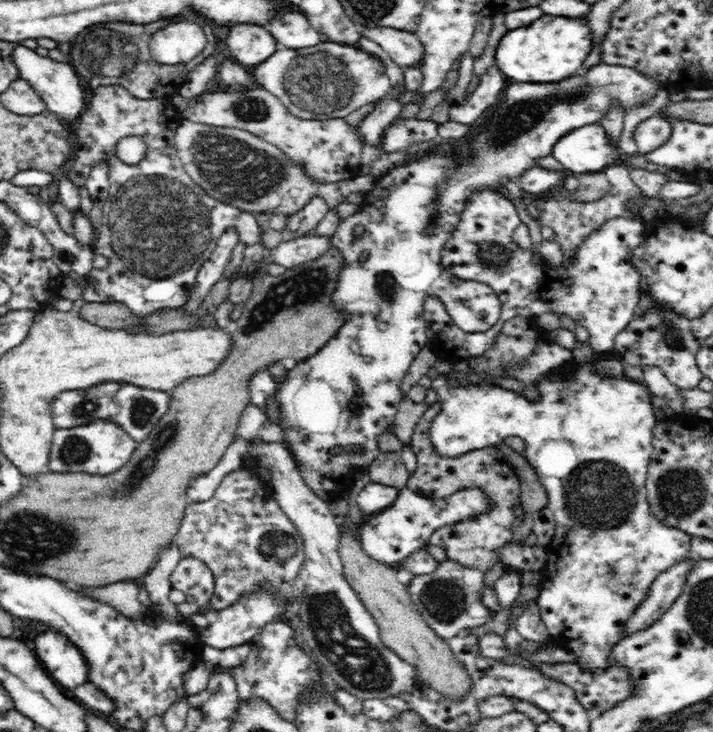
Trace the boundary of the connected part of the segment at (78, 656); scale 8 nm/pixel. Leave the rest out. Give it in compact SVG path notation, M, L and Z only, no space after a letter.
M47 628L34 640L34 653L43 669L61 688L73 691L88 682L88 662L83 652L60 634Z

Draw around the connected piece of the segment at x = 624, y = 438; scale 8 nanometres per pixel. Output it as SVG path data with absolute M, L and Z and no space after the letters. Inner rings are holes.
M572 357L564 364L551 368L543 374L538 382L540 389L540 400L538 401L530 401L525 396L500 385L450 385L446 376L438 375L432 380L431 388L438 395L437 402L439 403L440 412L433 418L428 432L434 450L437 450L437 453L445 457L457 457L468 453L470 450L495 446L506 436L520 436L526 443L524 454L548 493L547 507L552 511L555 518L555 533L546 546L548 553L543 569L544 580L540 586L536 602L540 607L542 622L548 629L553 644L565 647L566 652L573 651L579 657L579 662L581 662L578 666L581 666L588 673L606 670L612 666L612 647L616 646L620 641L627 618L631 616L634 609L638 608L640 601L647 596L651 582L671 566L692 556L689 547L692 536L658 520L656 515L652 513L648 502L648 491L645 484L648 478L649 462L653 453L653 428L660 421L655 412L658 403L644 381L633 380L626 375L612 376L608 375L608 373L602 373L602 371L598 371L598 361L599 357L591 361L575 362Z

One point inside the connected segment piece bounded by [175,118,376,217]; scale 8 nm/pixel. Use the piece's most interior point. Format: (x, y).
(235, 167)

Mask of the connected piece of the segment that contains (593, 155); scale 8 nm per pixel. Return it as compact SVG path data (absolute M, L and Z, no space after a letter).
M600 122L571 130L553 146L552 154L569 174L603 172L620 158L619 144L608 140Z

